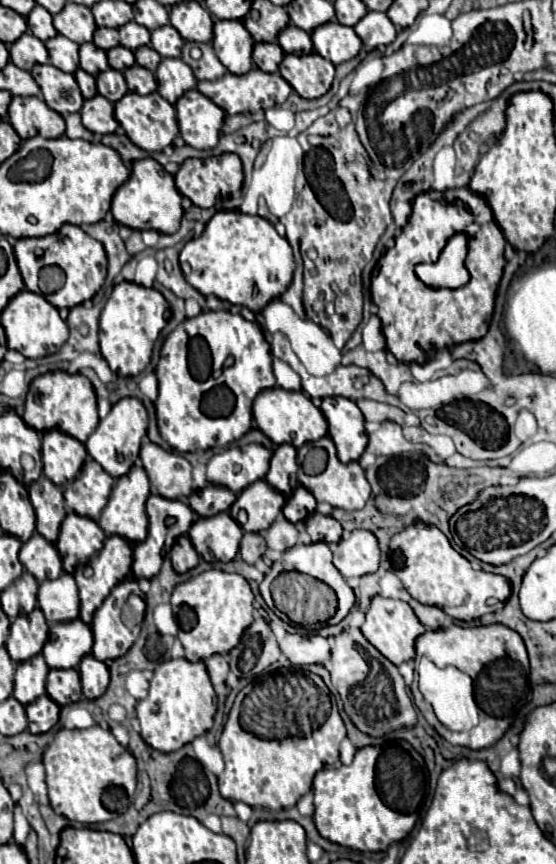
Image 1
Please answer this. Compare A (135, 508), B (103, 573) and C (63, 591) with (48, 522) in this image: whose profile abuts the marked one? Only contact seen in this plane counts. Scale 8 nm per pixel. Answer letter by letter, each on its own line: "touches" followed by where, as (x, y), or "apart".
A: apart
B: apart
C: apart

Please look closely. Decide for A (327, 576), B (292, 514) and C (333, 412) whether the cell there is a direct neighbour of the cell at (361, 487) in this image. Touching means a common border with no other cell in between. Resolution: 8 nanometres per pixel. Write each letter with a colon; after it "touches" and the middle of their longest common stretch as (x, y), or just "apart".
A: apart
B: touches (309, 491)
C: touches (336, 452)

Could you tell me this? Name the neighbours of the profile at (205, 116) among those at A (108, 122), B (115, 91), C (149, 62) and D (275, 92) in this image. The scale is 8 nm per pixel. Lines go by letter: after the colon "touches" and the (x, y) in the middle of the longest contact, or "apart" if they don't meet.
A: apart
B: apart
C: apart
D: touches (211, 100)

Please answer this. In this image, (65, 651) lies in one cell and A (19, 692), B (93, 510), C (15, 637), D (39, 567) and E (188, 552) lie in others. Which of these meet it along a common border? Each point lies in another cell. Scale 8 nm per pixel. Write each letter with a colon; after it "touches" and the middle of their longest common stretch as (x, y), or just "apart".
A: touches (45, 661)
B: apart
C: touches (47, 638)
D: apart
E: apart

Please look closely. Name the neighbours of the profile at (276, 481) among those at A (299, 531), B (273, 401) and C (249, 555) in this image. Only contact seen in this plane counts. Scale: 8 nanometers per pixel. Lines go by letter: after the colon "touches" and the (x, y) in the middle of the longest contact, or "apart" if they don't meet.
A: apart
B: touches (288, 443)
C: apart

